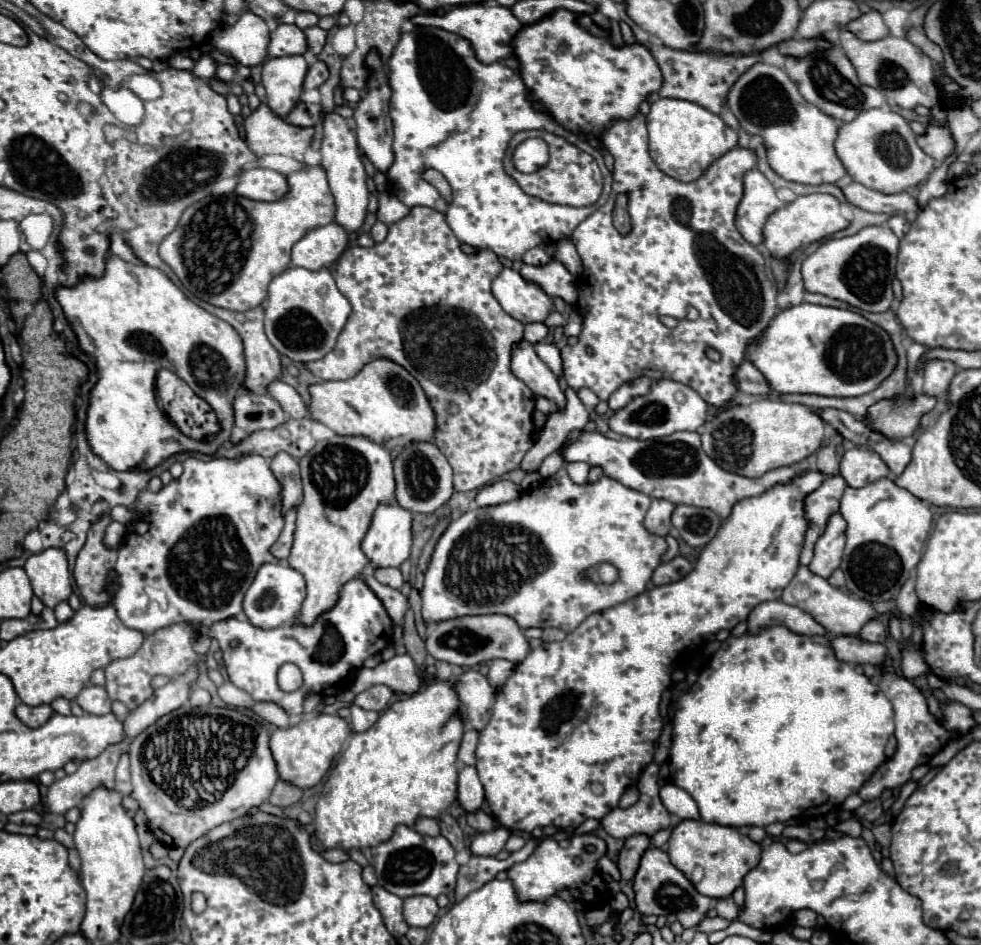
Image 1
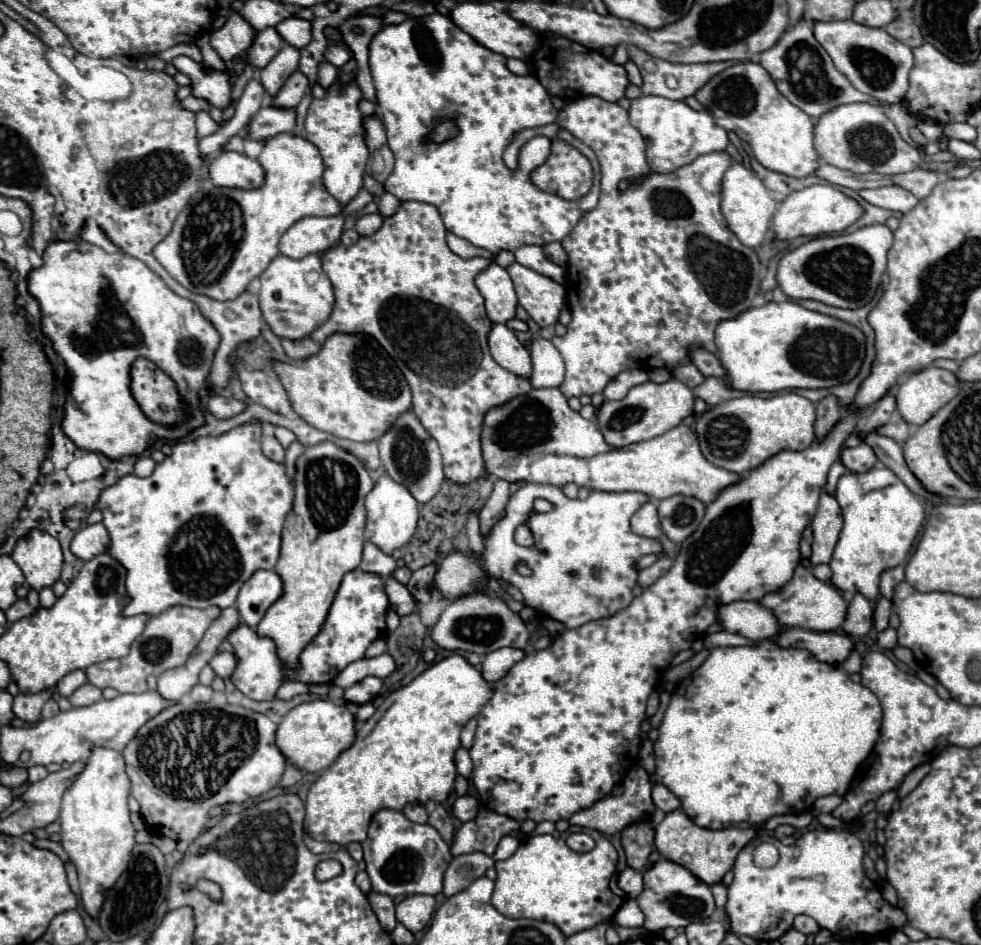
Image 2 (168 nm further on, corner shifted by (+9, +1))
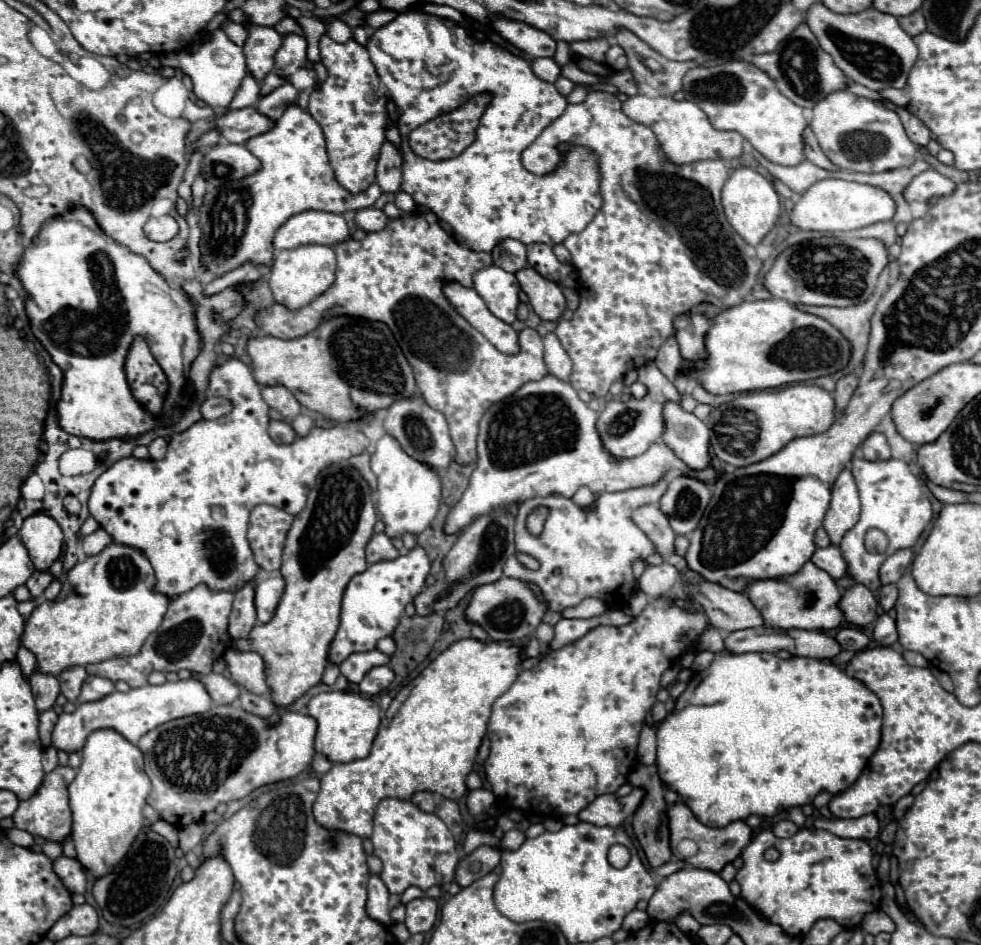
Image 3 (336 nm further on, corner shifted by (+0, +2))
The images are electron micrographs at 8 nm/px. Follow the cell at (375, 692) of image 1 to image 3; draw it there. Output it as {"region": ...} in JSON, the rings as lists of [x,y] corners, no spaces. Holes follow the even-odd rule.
{"region":[[[375,666],[359,682],[359,690],[367,696],[377,696],[379,692],[383,692],[391,684],[391,680],[393,680],[393,670],[391,668]]]}

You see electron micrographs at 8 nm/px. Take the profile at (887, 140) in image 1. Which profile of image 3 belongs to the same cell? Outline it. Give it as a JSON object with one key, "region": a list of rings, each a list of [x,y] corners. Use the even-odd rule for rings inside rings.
{"region":[[[837,90],[821,98],[813,106],[813,118],[809,126],[823,154],[843,170],[885,172],[911,166],[915,162],[917,146],[907,138],[897,112],[847,90]]]}

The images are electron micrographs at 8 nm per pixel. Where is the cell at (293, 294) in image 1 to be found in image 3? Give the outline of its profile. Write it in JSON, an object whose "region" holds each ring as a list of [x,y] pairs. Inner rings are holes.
{"region":[[[305,244],[293,250],[281,250],[275,256],[269,284],[275,302],[281,302],[283,306],[289,308],[297,308],[297,306],[307,306],[313,298],[317,298],[317,294],[323,294],[333,284],[333,274],[335,274],[333,248],[323,244]]]}

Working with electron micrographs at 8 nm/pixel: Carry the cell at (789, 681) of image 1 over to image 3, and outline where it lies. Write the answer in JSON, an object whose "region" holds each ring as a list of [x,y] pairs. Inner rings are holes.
{"region":[[[747,652],[745,658],[737,654],[737,658],[733,658],[733,694],[727,694],[721,706],[703,706],[703,692],[683,692],[677,698],[675,710],[667,714],[667,718],[657,728],[657,772],[661,780],[667,784],[667,788],[679,792],[681,800],[693,810],[693,814],[705,826],[723,828],[729,822],[745,820],[751,814],[775,816],[781,810],[789,810],[789,808],[813,802],[813,798],[823,790],[831,794],[839,794],[841,790],[847,790],[857,780],[857,776],[861,774],[861,770],[865,768],[865,764],[869,762],[869,758],[879,746],[881,718],[883,718],[883,710],[881,710],[879,698],[863,682],[849,678],[843,670],[839,670],[833,664],[825,664],[815,658],[799,658],[799,656],[791,660],[781,660],[779,656],[765,654],[765,652]]]}

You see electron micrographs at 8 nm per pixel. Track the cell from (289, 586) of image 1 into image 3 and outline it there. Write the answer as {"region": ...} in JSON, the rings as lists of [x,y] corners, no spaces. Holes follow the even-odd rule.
{"region":[[[267,576],[261,582],[257,582],[255,608],[257,608],[257,620],[261,624],[273,618],[283,590],[285,590],[285,580],[281,576]]]}

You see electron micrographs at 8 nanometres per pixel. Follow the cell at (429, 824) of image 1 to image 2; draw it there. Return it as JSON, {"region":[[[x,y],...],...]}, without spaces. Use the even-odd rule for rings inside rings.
{"region":[[[406,805],[402,813],[404,813],[412,823],[426,823],[426,821],[428,821],[426,809],[424,809],[422,805]]]}

